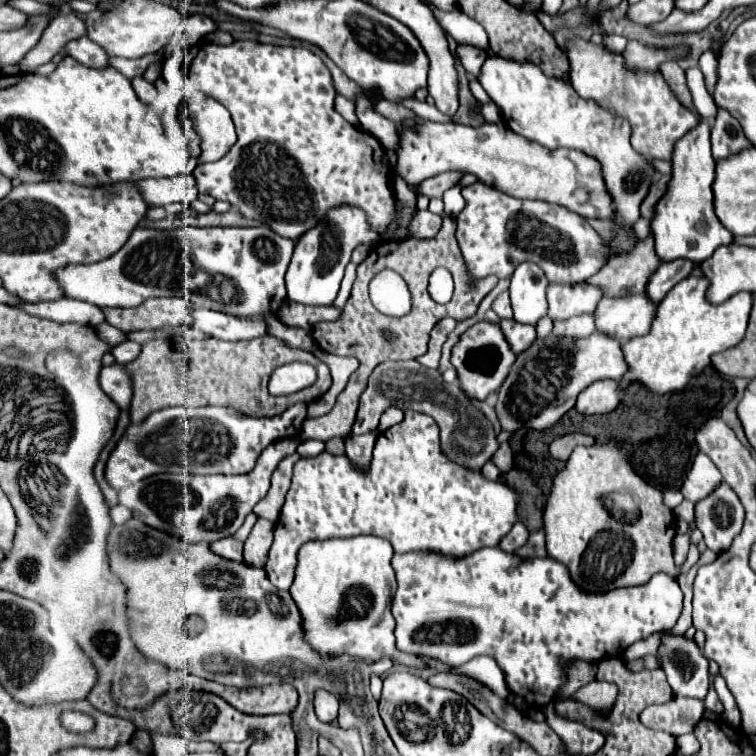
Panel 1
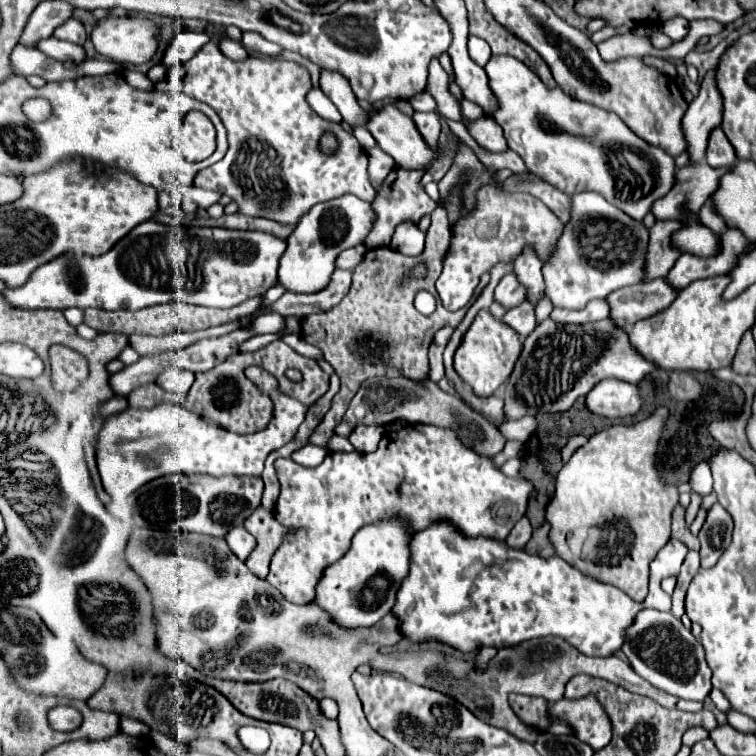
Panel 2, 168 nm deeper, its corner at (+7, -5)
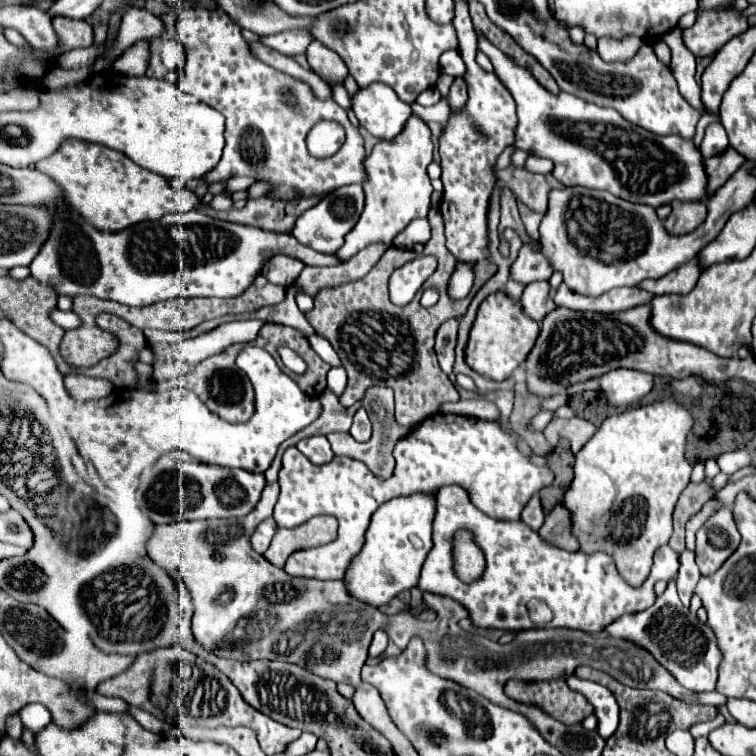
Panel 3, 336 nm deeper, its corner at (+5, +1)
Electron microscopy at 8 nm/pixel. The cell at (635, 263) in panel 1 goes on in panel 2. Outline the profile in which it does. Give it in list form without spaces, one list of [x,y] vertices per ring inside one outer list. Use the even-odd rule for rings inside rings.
[[[658,220],[650,228],[650,246],[648,246],[648,278],[660,278],[666,276],[668,270],[672,270],[674,262],[682,256],[678,248],[672,246],[672,234],[682,228],[682,222],[678,220]]]

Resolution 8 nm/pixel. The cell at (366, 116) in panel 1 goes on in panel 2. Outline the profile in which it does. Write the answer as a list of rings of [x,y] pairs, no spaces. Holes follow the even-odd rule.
[[[332,70],[320,72],[320,90],[334,102],[334,106],[340,110],[342,118],[352,126],[364,126],[368,120],[368,114],[358,106],[356,96],[352,94],[350,82],[340,74]]]

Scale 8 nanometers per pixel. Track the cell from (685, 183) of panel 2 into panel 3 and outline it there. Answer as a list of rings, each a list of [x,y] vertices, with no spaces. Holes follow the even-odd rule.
[[[728,148],[720,156],[704,158],[706,174],[710,176],[710,192],[714,194],[744,162],[746,162],[746,158],[740,156],[738,152],[734,152],[734,148]]]

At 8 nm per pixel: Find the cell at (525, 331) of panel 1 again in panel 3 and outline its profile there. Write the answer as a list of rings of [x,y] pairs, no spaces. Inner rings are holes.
[[[532,282],[524,288],[524,294],[520,298],[522,304],[522,312],[526,312],[526,316],[530,316],[532,320],[540,322],[552,308],[554,302],[548,298],[550,286],[548,282]]]

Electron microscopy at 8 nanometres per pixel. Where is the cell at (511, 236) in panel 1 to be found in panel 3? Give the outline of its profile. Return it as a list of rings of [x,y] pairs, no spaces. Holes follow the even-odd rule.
[[[458,262],[450,280],[448,280],[448,286],[446,286],[446,292],[452,300],[462,300],[470,294],[472,286],[474,286],[474,266],[476,262]]]

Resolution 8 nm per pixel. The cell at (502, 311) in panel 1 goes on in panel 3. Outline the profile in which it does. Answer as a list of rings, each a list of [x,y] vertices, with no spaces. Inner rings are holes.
[[[524,244],[516,262],[510,268],[510,280],[528,286],[530,282],[548,280],[550,276],[552,276],[552,268],[546,262],[546,258],[542,256],[542,252],[540,250],[536,252],[528,244]]]

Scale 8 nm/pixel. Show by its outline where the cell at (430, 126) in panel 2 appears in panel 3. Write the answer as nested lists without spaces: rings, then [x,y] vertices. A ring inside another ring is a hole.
[[[410,116],[406,122],[404,132],[398,140],[392,142],[378,142],[372,154],[366,158],[366,172],[368,180],[364,184],[366,192],[366,206],[364,212],[354,226],[354,230],[346,236],[344,246],[338,250],[338,256],[348,260],[368,244],[392,244],[394,238],[416,218],[426,218],[430,210],[430,196],[432,186],[428,178],[428,164],[432,162],[434,142],[428,124],[420,116]]]

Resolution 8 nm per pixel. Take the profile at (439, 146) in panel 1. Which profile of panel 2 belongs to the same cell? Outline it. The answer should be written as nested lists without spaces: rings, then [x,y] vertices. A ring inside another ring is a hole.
[[[386,104],[382,106],[376,114],[372,114],[366,122],[366,128],[370,130],[370,134],[374,136],[374,140],[378,142],[378,146],[390,154],[396,162],[396,166],[406,168],[406,170],[428,170],[432,160],[438,156],[436,148],[430,148],[422,138],[420,132],[416,130],[414,122],[410,116],[402,114],[394,104]]]

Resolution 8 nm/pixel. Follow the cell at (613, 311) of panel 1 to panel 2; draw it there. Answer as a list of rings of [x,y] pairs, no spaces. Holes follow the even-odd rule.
[[[666,278],[642,282],[640,286],[620,288],[608,296],[608,302],[612,306],[610,318],[620,318],[620,322],[628,322],[630,328],[636,320],[668,308],[676,296],[678,290],[672,288]]]

